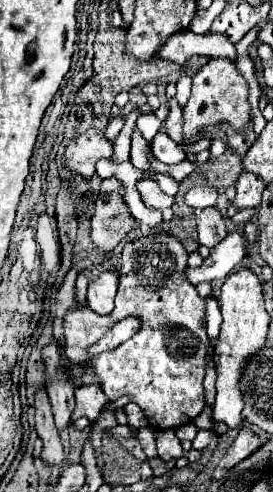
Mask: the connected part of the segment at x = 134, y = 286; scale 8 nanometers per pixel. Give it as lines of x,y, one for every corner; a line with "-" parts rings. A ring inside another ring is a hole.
170,233
144,235
126,243
122,249
114,311
110,315
96,315
88,303
76,301
76,307
64,315
66,357
72,363
88,363
100,379
108,401
130,397
130,401
142,409
148,425
158,431
190,423
206,407
202,385
208,349
206,297
200,297
188,281
186,269
188,251
182,241
-
126,317
140,319
140,329
132,339
112,351
90,357
88,347

